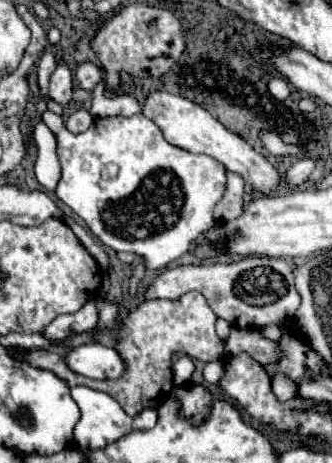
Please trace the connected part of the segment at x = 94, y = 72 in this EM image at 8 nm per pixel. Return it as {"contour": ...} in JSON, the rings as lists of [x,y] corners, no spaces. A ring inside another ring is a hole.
{"contour":[[[82,63],[78,67],[78,71],[76,71],[76,79],[78,79],[78,85],[82,89],[92,91],[104,79],[104,75],[102,75],[102,71],[94,63]]]}

